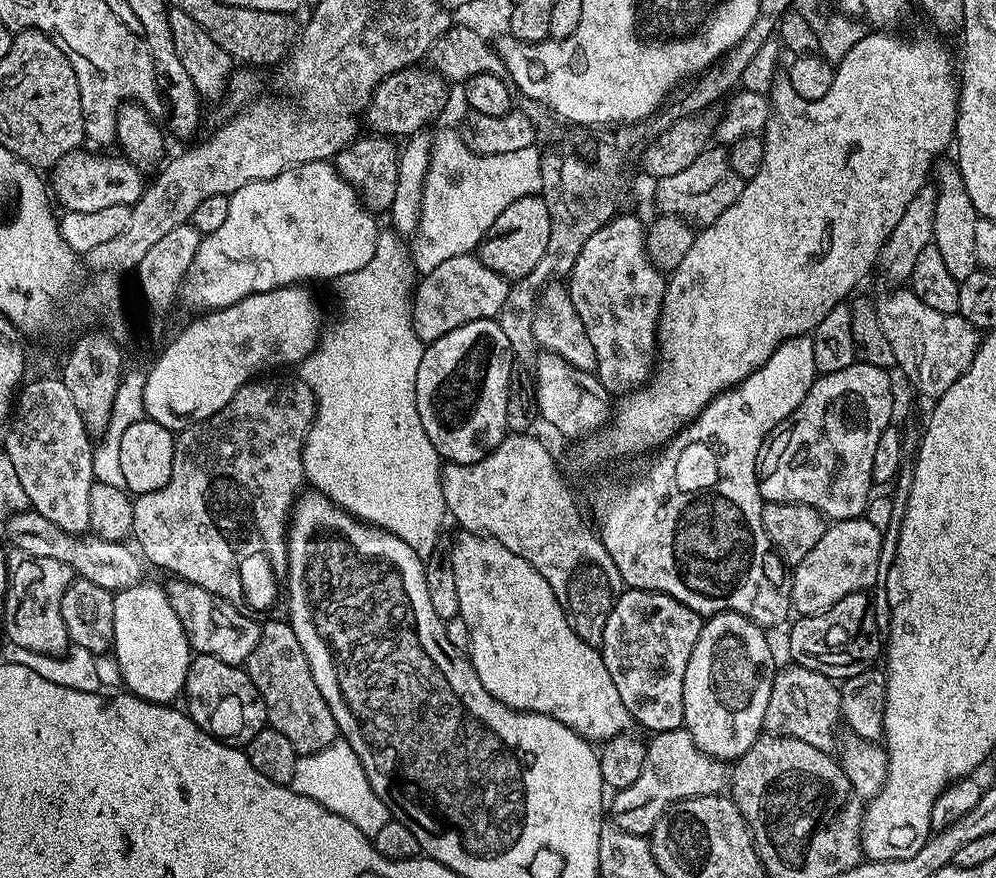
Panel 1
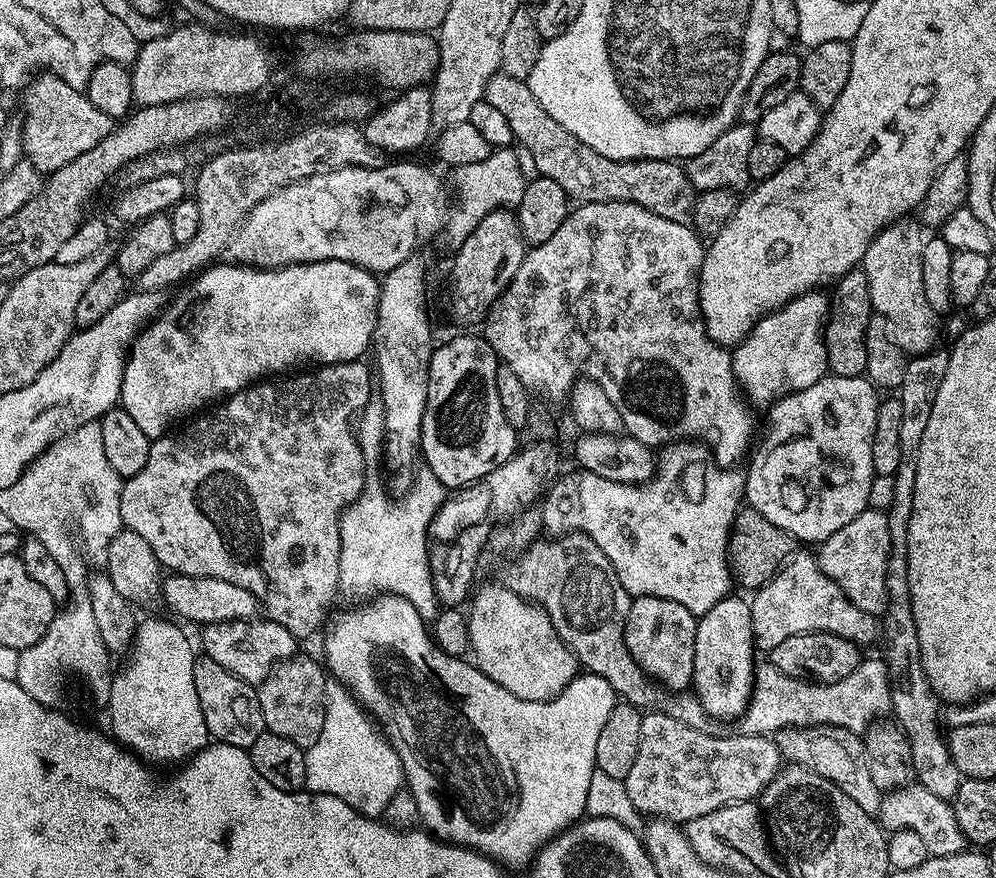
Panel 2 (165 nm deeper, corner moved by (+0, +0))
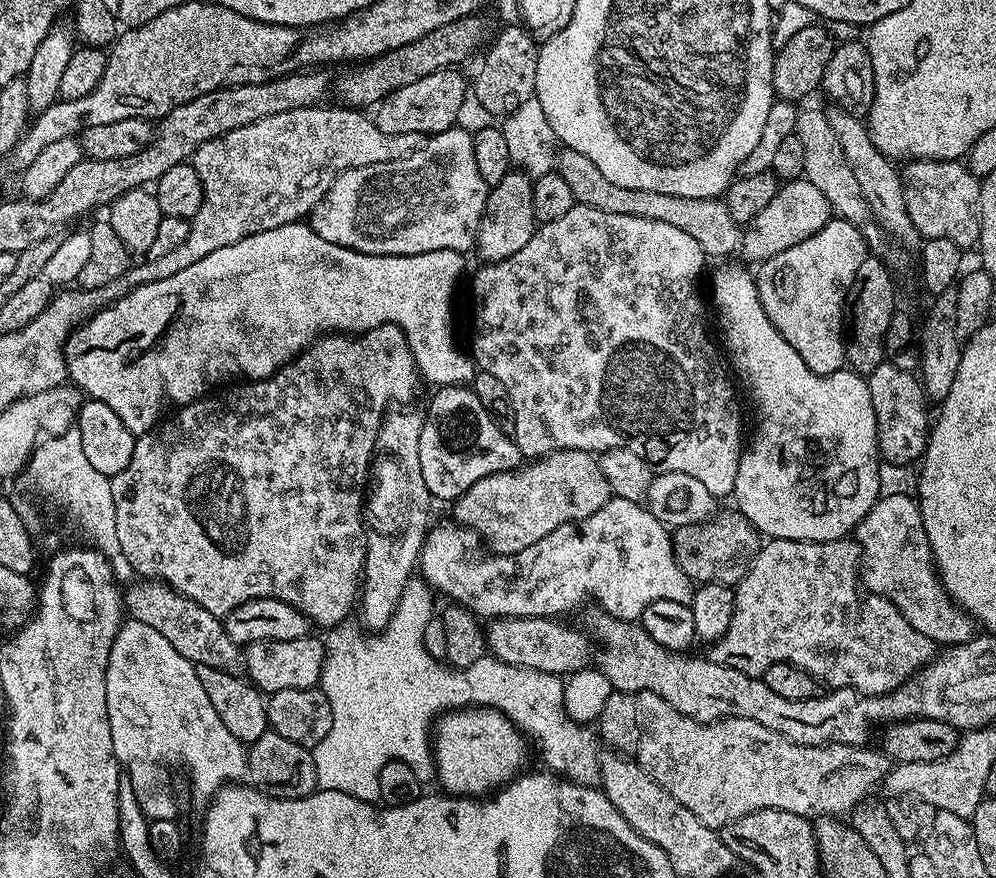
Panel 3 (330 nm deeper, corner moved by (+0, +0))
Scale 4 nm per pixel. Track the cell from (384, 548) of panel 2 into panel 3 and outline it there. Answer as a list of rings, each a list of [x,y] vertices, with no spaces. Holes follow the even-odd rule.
[[[413,578],[404,587],[402,598],[385,628],[379,629],[367,640],[360,636],[361,629],[355,623],[345,622],[329,631],[324,646],[324,665],[318,685],[330,702],[330,734],[322,738],[311,749],[316,767],[316,782],[320,788],[338,790],[350,794],[367,804],[376,804],[380,799],[378,774],[382,766],[391,760],[401,760],[414,770],[414,778],[428,782],[436,776],[436,757],[434,755],[434,721],[441,714],[461,708],[494,708],[511,720],[529,741],[536,740],[540,756],[555,775],[565,780],[573,780],[587,788],[600,783],[600,754],[598,736],[591,727],[580,724],[568,717],[564,709],[565,681],[559,676],[519,668],[496,659],[491,654],[478,658],[473,665],[455,668],[427,653],[423,645],[423,630],[434,617],[432,610],[434,593],[423,579]]]

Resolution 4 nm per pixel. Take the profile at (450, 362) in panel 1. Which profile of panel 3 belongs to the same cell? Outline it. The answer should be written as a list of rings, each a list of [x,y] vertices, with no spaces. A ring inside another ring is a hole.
[[[471,387],[436,388],[433,393],[428,412],[424,416],[422,438],[418,442],[418,458],[422,458],[422,478],[426,478],[426,490],[430,490],[432,497],[437,501],[455,502],[462,493],[470,490],[470,486],[474,486],[474,482],[478,482],[478,478],[486,478],[495,472],[511,472],[512,469],[521,467],[522,457],[515,439],[496,425],[486,406],[478,402],[478,394]]]

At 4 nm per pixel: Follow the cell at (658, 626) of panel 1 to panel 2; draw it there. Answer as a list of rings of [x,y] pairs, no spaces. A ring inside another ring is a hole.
[[[657,596],[635,597],[624,623],[626,650],[638,662],[644,675],[652,677],[661,688],[679,694],[692,683],[694,674],[694,642],[697,617],[686,606]]]

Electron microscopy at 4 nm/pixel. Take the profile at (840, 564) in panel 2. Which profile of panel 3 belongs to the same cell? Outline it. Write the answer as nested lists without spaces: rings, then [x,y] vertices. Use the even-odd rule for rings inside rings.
[[[900,492],[893,496],[881,495],[870,514],[866,514],[866,518],[862,518],[862,522],[856,527],[854,539],[860,545],[860,579],[871,592],[894,602],[894,606],[898,606],[906,622],[910,622],[910,626],[914,626],[918,634],[926,634],[926,638],[930,638],[936,646],[965,644],[972,639],[974,621],[941,585],[936,563],[932,561],[930,538],[926,534],[926,526],[922,526],[920,505],[913,497],[911,500]]]

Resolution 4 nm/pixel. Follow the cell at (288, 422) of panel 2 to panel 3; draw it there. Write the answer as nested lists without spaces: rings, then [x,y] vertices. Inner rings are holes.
[[[383,324],[359,334],[325,334],[265,380],[240,382],[232,386],[237,388],[232,388],[221,396],[209,394],[193,404],[183,405],[177,411],[180,412],[177,416],[169,415],[163,422],[157,423],[155,428],[139,437],[134,446],[134,455],[130,457],[130,466],[126,466],[122,474],[111,477],[118,546],[122,546],[126,562],[130,562],[137,577],[161,581],[186,599],[198,602],[202,610],[210,610],[210,614],[221,618],[254,598],[278,598],[302,610],[302,614],[306,614],[313,625],[321,624],[324,630],[331,630],[345,623],[349,619],[348,611],[351,608],[353,611],[362,587],[364,547],[368,545],[362,509],[366,499],[366,485],[370,480],[372,453],[376,451],[378,430],[389,407],[387,404],[391,400],[401,400],[404,403],[401,405],[411,405],[408,403],[415,398],[419,384],[422,384],[422,377],[416,371],[416,359],[410,350],[406,334],[396,324]]]

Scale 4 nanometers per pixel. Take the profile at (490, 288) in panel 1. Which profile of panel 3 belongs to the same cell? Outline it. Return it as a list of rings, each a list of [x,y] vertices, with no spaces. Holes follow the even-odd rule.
[[[510,170],[502,182],[491,185],[474,245],[475,251],[480,251],[481,261],[505,260],[510,254],[518,254],[518,250],[530,242],[538,227],[532,197],[533,183],[533,177],[527,172]]]

